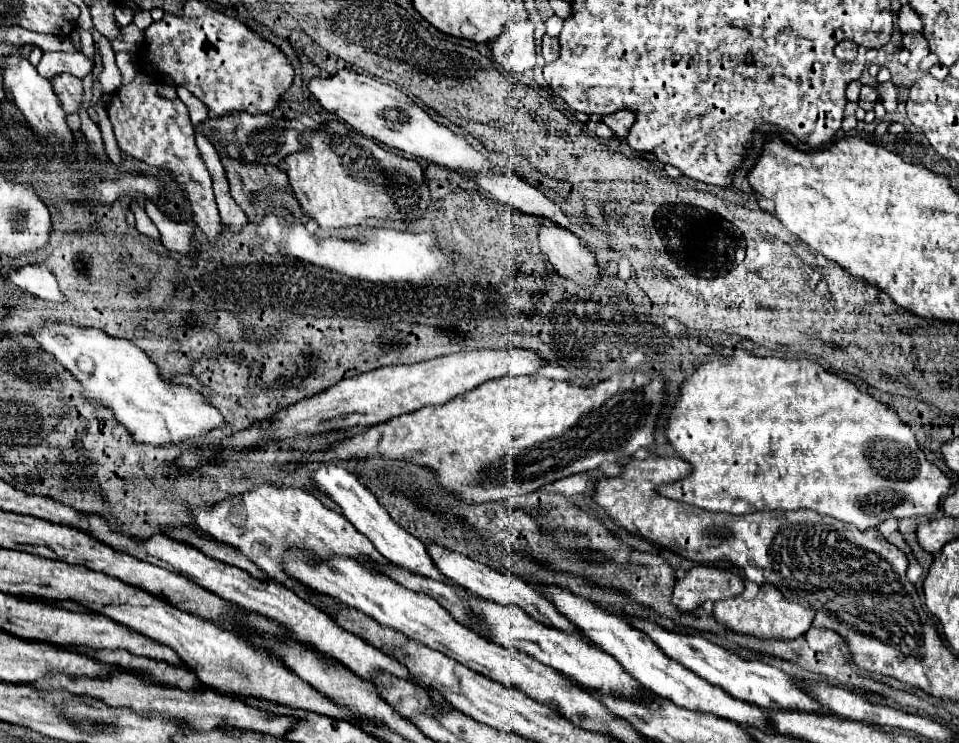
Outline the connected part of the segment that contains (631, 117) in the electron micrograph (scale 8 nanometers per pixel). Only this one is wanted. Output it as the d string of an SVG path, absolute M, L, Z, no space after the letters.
M621 109L617 113L605 115L603 117L603 123L607 123L615 131L615 135L619 139L625 139L627 133L629 133L629 129L631 129L631 125L635 123L635 113L631 113L629 109Z

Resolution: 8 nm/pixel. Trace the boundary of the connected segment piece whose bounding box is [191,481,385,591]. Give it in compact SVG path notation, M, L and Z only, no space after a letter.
M263 481L261 485L251 487L245 493L237 493L227 497L225 501L191 507L191 517L195 525L223 541L237 545L247 557L259 565L271 579L283 583L285 587L291 587L295 591L297 583L287 575L281 567L283 551L289 547L301 547L309 553L315 553L319 557L327 555L345 555L353 557L367 565L367 559L371 561L383 561L385 557L373 547L373 543L359 533L341 513L335 509L329 509L323 501L319 501L311 491L299 489L299 487L287 487L287 485L273 485L269 481Z

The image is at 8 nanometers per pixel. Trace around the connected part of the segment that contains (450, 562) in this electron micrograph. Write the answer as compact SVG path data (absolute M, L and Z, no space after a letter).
M433 541L425 543L427 547L427 553L429 557L433 559L435 567L447 577L451 579L453 583L469 589L471 593L475 593L477 597L485 597L489 601L495 601L495 603L501 603L501 605L519 605L525 613L529 613L531 617L535 617L539 623L545 623L545 625L551 625L551 627L557 627L557 629L563 629L563 631L571 631L571 633L577 633L575 631L575 625L571 625L561 613L555 611L555 607L539 593L535 593L535 589L525 583L521 577L515 577L515 575L505 575L501 571L495 571L483 563L477 563L473 561L471 557L463 555L463 553L457 553L457 551L451 551L451 549L445 549Z

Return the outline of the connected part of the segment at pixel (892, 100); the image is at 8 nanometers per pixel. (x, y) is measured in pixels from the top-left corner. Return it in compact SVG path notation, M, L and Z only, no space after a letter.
M887 81L887 83L877 85L877 91L879 91L881 99L883 99L883 105L885 105L887 113L893 113L897 109L897 91L895 91L895 85L891 81Z

